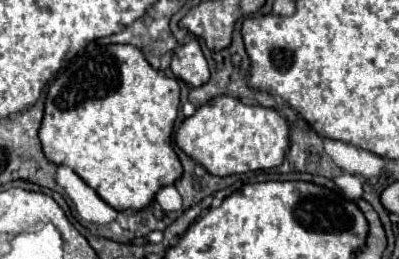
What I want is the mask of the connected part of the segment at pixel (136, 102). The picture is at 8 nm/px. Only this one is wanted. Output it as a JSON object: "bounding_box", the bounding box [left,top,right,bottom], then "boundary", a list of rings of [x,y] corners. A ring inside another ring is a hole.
{"bounding_box":[40,45,182,211],"boundary":[[[88,45],[84,51],[80,51],[72,61],[66,63],[66,67],[58,73],[58,77],[52,81],[48,95],[46,95],[46,111],[44,111],[44,121],[40,127],[40,141],[42,141],[42,149],[46,153],[46,157],[56,163],[56,165],[66,165],[70,167],[76,175],[80,175],[80,179],[84,183],[88,183],[110,207],[114,207],[116,211],[126,211],[126,209],[144,209],[150,205],[150,201],[154,199],[156,191],[160,187],[172,185],[180,179],[182,175],[182,165],[178,155],[172,149],[170,143],[170,135],[174,129],[174,121],[178,117],[178,105],[180,105],[180,87],[176,79],[170,79],[166,75],[162,75],[160,71],[156,71],[144,57],[144,53],[134,47],[134,45]]]}

